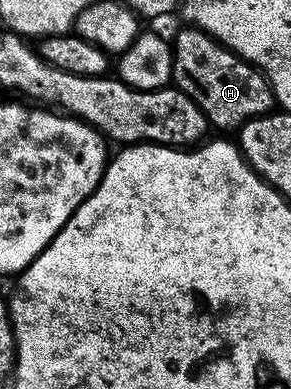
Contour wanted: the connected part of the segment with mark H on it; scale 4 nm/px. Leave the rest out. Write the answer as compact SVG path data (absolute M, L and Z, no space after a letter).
M185 29L172 38L172 82L199 106L211 127L237 131L250 119L260 118L275 109L274 90L260 70L255 70L249 62L233 54L202 30Z

